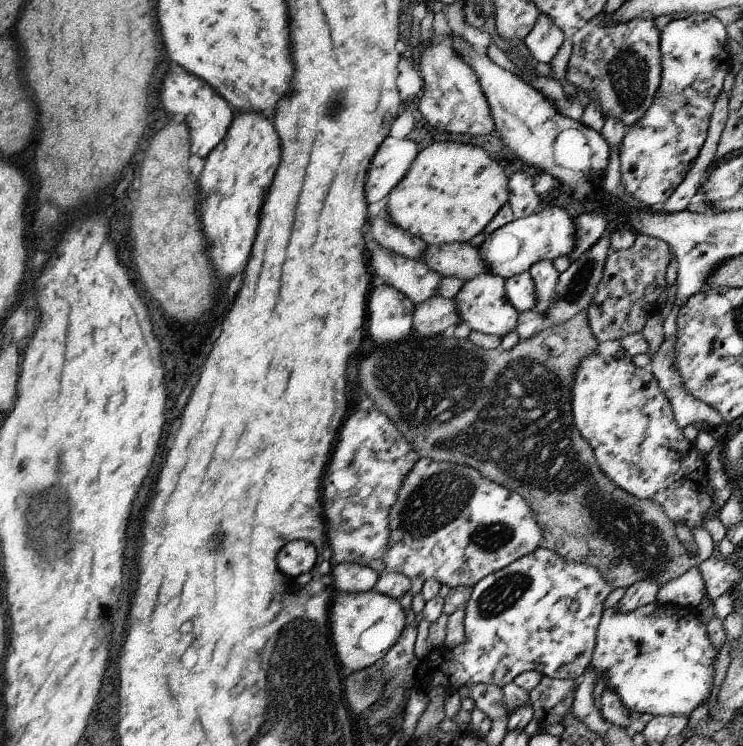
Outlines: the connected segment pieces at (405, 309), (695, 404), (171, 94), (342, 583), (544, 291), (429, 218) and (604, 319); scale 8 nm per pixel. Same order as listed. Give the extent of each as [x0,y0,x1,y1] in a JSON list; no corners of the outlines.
[[367,282,413,344],[649,304,725,430],[159,72,235,158],[331,564,379,594],[529,262,559,318],[387,142,509,246],[587,236,671,342]]

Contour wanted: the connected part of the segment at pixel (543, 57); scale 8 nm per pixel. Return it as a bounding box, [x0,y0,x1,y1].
[523,14,565,64]

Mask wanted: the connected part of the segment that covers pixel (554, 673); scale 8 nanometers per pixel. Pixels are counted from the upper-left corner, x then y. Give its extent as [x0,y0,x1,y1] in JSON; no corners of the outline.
[419,548,611,692]

